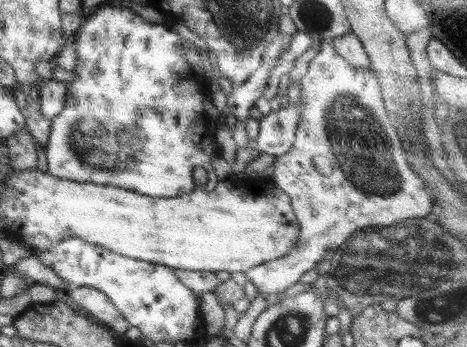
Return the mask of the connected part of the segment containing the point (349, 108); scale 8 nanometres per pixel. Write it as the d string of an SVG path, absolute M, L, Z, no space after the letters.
M324 39L321 41L319 52L310 60L308 70L300 80L300 85L302 86L300 98L301 119L296 129L295 141L286 154L282 154L275 159L272 166L272 179L275 181L276 186L290 197L290 206L292 206L292 211L294 211L294 216L298 222L300 238L296 241L296 245L290 247L290 253L286 255L286 257L278 258L268 263L262 263L243 273L246 281L250 281L258 291L265 293L267 296L275 293L281 294L300 282L300 277L303 274L312 270L312 268L318 265L318 262L324 261L324 256L326 256L326 254L335 253L335 251L348 241L354 233L357 233L358 230L368 229L370 226L391 226L396 225L398 222L408 221L412 218L425 217L433 209L433 198L428 188L426 188L423 180L418 174L410 168L410 164L403 153L403 146L396 132L395 125L390 121L390 116L385 109L381 86L376 71L370 67L360 68L352 66L350 62L342 58L341 54L338 54L331 40Z

